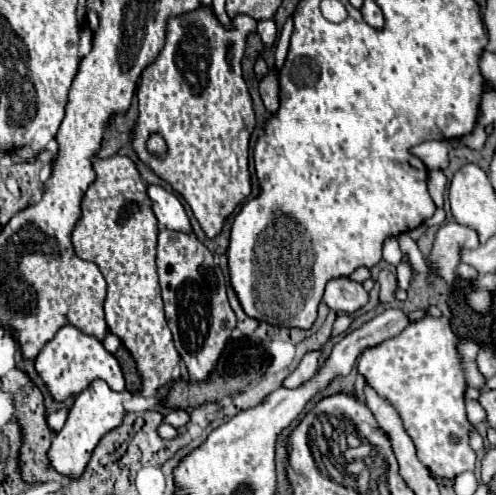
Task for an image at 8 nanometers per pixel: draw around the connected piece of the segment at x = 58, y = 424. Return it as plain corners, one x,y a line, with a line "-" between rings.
60,409
60,411
52,413
52,415
48,415
48,427
52,427
52,431
60,431
64,427
66,413
68,413
68,409

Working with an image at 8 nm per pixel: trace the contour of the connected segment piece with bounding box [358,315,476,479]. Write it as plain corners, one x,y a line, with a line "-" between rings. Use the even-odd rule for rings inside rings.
424,317
422,321
410,323
400,335
376,345
374,349
366,349
358,359
358,371
362,377
374,387
378,395
388,399
400,413
404,421
404,429
412,437
418,459
432,471
436,477
454,479
462,471
472,471
476,463
476,455
468,445
468,431
472,429
472,423
466,419
464,411
464,389
466,379
460,369
460,359
456,353
456,341
458,337
452,333
448,317

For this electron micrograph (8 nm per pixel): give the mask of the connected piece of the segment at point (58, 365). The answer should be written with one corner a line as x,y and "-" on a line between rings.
64,325
58,329
58,333
38,353
34,367
40,379
44,381
48,393
52,395
52,399
58,403
66,401
70,393
82,392
94,379
104,379
112,391
126,389
122,369
114,359
114,355
108,353
96,337
84,335
74,325

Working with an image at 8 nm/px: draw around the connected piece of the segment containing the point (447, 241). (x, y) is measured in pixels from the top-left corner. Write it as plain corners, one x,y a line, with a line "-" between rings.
448,221
440,227
440,231
436,235
436,243
434,243
428,265
436,263
436,267
438,267
436,275
440,275
446,283
452,283
452,281
456,281
454,269
460,263
458,251
462,247
474,249
478,245
480,245
480,241
478,241
478,233
474,229
460,225
456,221

